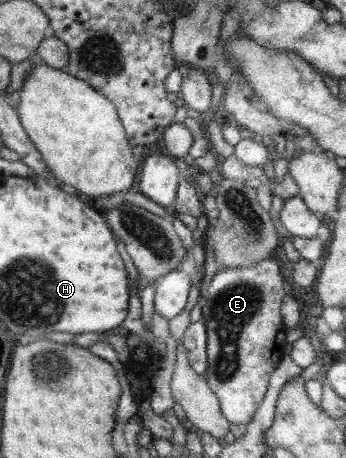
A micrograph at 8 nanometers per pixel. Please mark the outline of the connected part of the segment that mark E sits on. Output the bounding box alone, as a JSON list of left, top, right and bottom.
[201,257,287,425]

